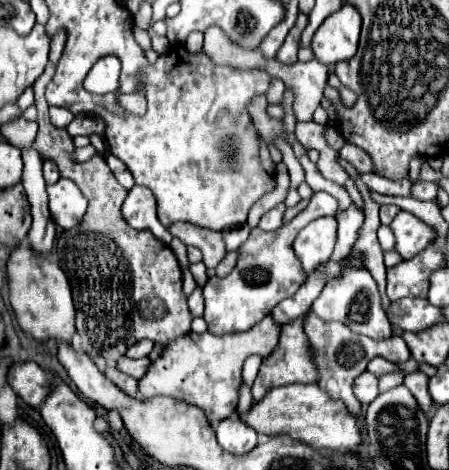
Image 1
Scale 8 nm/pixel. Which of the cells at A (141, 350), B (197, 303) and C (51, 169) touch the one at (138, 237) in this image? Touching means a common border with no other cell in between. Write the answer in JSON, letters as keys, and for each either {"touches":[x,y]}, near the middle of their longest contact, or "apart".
{"A":{"touches":[139,341]},"B":{"touches":[189,308]},"C":{"touches":[55,164]}}

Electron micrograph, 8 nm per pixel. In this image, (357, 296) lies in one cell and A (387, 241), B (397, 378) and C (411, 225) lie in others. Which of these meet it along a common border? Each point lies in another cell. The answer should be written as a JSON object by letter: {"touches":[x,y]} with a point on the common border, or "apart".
{"A":"apart","B":"apart","C":"apart"}

